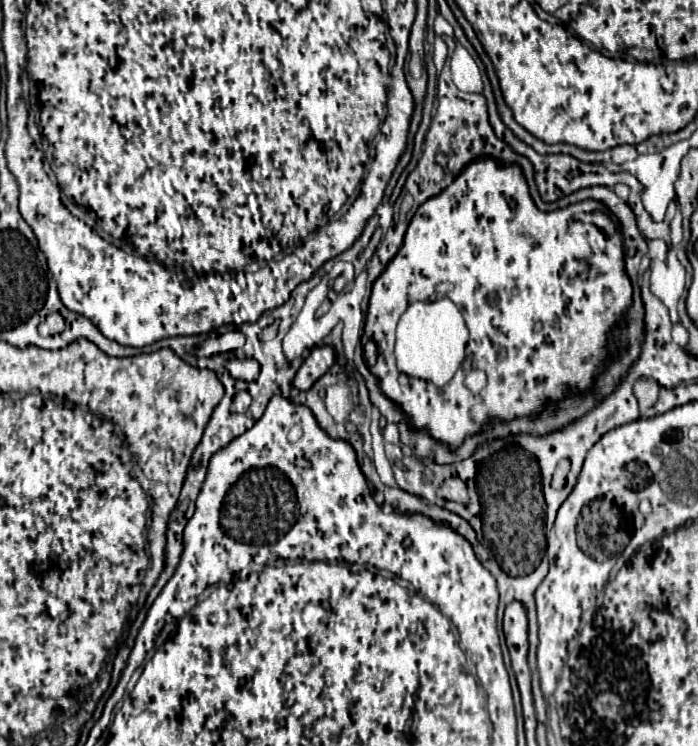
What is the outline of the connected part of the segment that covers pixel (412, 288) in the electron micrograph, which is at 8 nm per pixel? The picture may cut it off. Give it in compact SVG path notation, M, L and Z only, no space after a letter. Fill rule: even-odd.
M492 157L472 161L446 191L420 205L406 231L400 255L392 259L388 271L384 271L372 287L366 315L364 335L370 335L380 351L372 371L380 375L384 395L388 395L388 399L396 399L396 403L404 403L404 411L412 415L412 423L416 423L416 427L428 427L436 439L448 443L448 447L458 447L468 435L480 431L492 419L536 417L536 413L544 409L544 401L548 397L562 399L570 389L586 391L592 387L594 375L600 373L606 363L608 331L632 305L632 285L624 275L620 233L602 235L594 225L576 219L578 213L602 209L602 203L582 201L564 209L542 213L530 199L520 167L502 167ZM442 281L454 281L458 303L464 301L466 319L472 321L468 323L470 331L482 335L490 331L490 351L480 347L488 345L488 337L484 337L486 343L478 341L470 347L472 351L480 351L480 369L488 377L486 387L478 393L464 387L467 373L462 368L443 387L406 377L396 369L394 341L400 317L410 303L432 301L436 297L434 285Z

